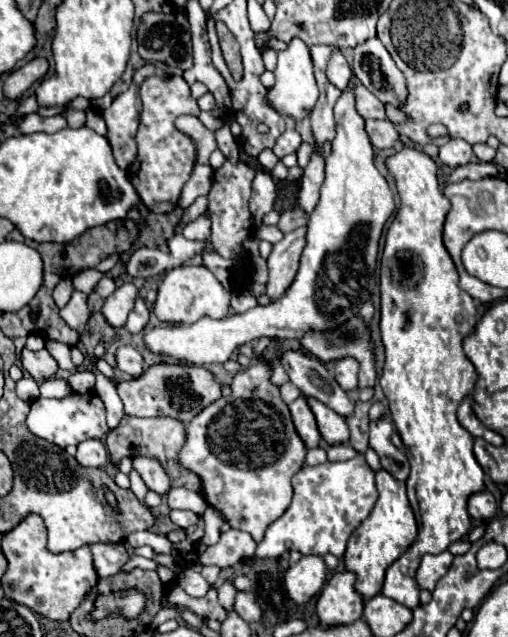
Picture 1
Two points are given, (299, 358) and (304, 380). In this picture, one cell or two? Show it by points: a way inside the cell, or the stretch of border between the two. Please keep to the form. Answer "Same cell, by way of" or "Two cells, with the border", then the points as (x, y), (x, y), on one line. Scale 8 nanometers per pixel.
Same cell, by way of (298, 371)

